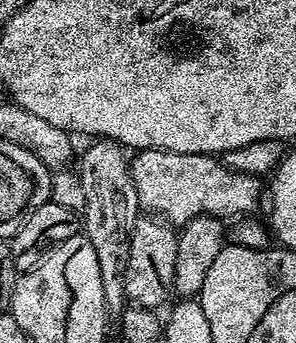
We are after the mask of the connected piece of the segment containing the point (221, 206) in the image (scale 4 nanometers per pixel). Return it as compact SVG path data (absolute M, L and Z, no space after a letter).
M143 149L133 154L130 174L136 187L139 206L147 214L174 227L186 226L198 216L227 219L250 215L257 207L258 200L264 197L264 185L259 178L229 169L217 156L208 153Z

